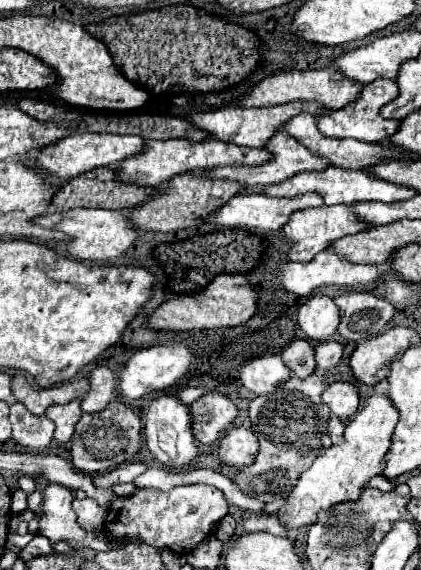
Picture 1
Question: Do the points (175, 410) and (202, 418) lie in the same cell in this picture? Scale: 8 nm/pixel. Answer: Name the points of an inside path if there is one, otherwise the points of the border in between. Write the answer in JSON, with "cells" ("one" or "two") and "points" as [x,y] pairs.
{"cells":"two","points":[[189,406],[192,417],[193,437],[195,437],[196,440]]}

